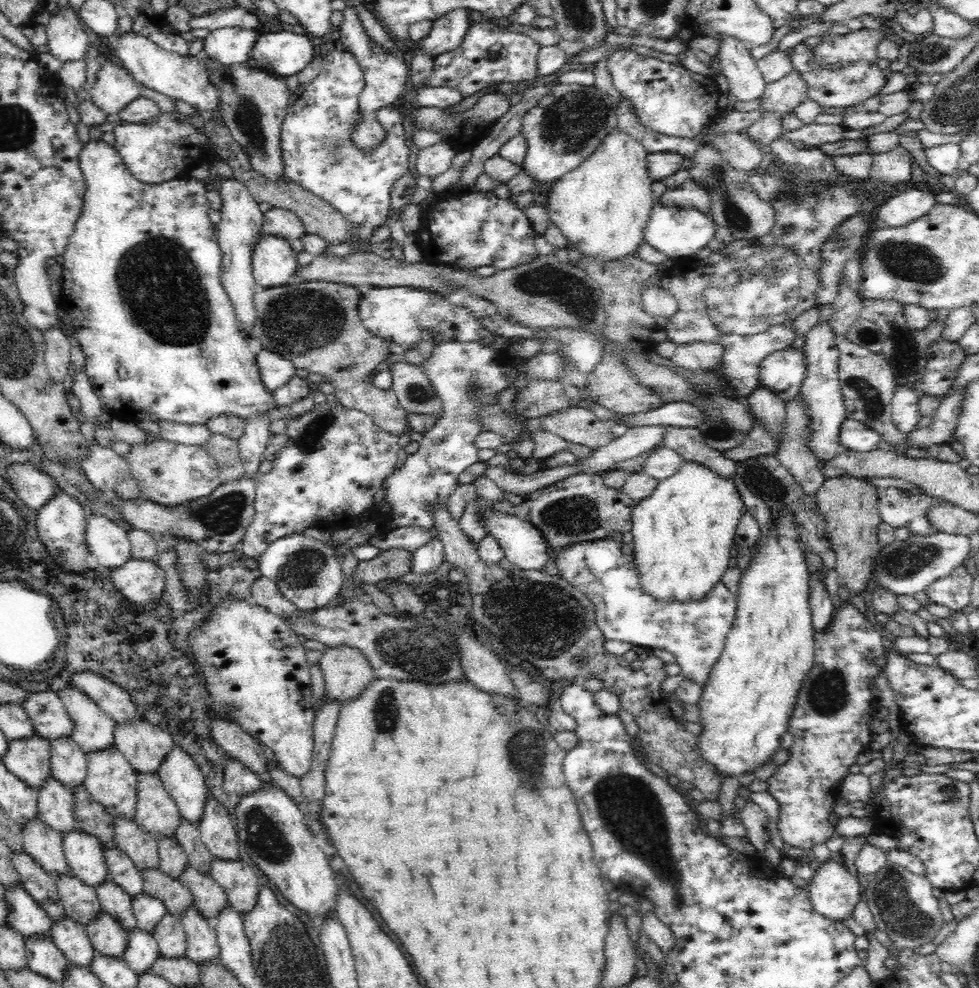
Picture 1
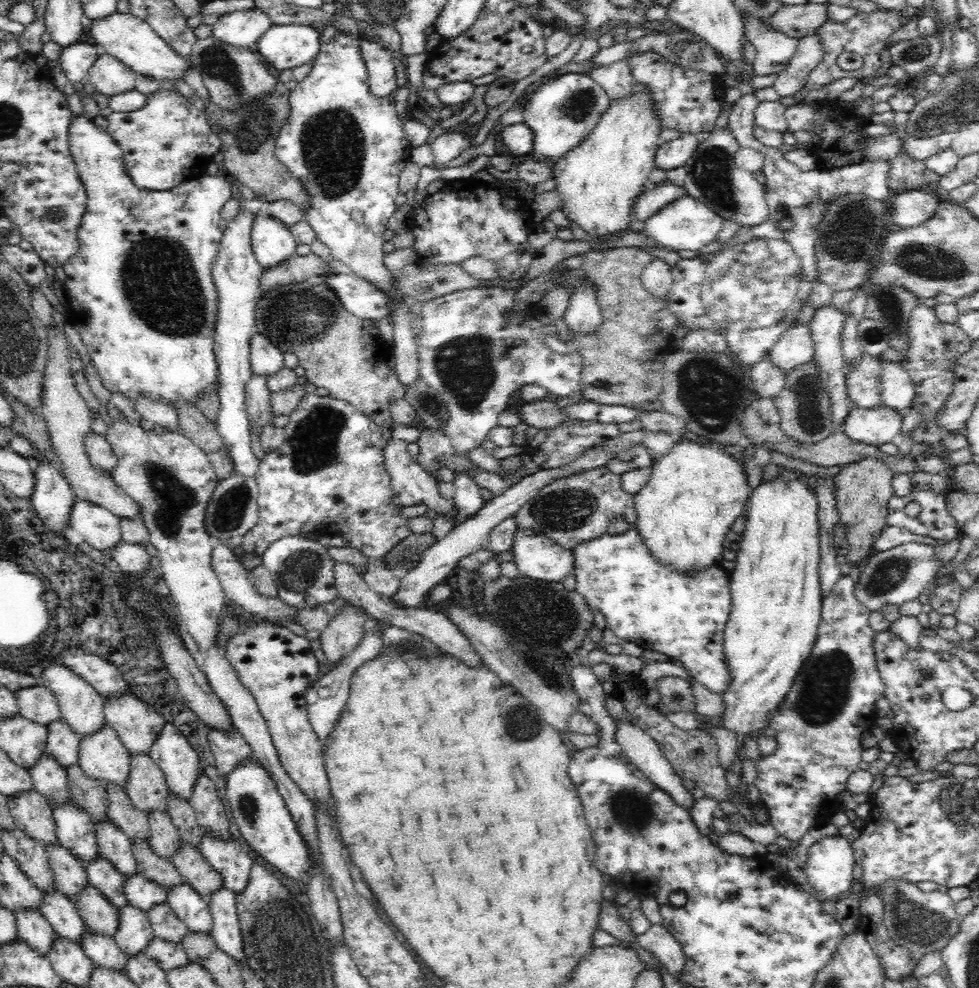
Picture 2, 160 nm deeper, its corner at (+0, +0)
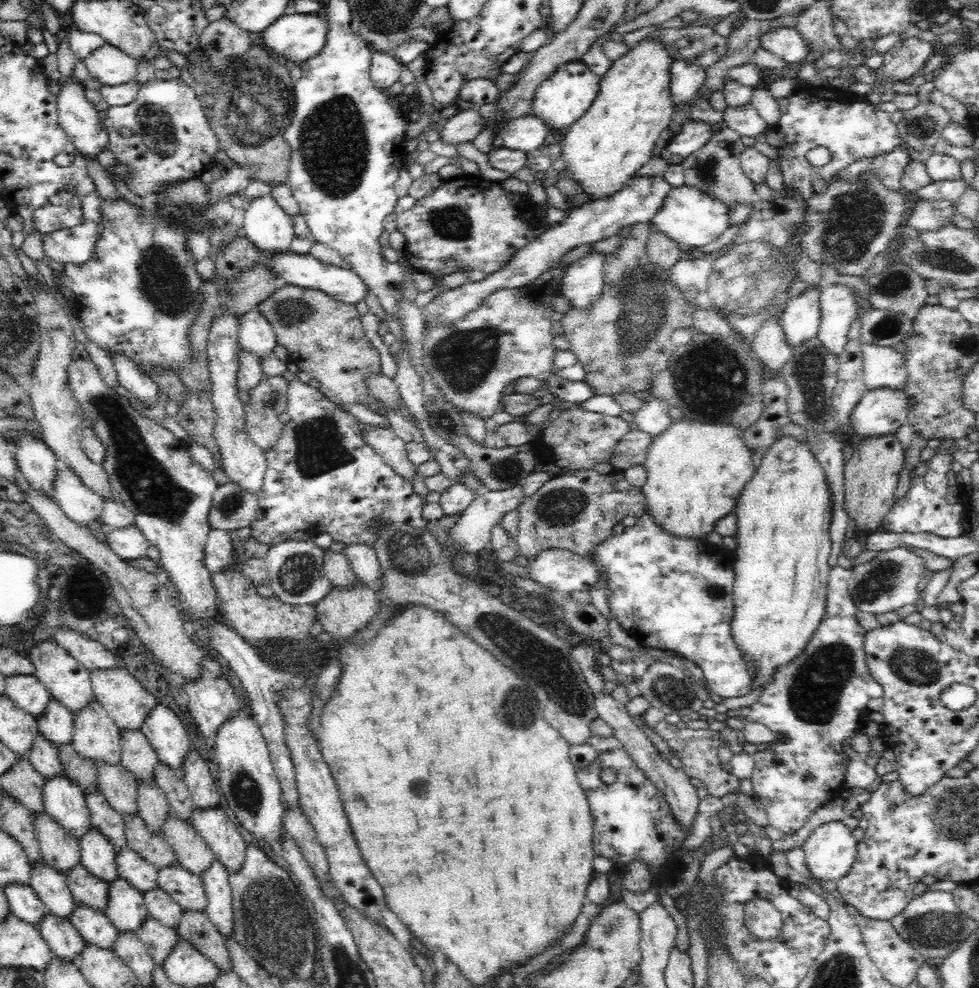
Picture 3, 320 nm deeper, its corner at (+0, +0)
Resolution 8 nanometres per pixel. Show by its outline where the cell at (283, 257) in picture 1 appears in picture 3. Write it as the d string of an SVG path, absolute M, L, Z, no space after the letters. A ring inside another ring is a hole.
M271 194L247 200L242 229L258 250L270 253L288 251L296 236L292 216Z

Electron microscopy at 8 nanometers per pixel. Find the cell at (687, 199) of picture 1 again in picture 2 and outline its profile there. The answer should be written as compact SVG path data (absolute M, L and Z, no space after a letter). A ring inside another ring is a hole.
M667 180L658 184L647 183L636 202L634 202L635 220L646 221L653 213L658 212L667 204L688 195L683 186L669 183Z

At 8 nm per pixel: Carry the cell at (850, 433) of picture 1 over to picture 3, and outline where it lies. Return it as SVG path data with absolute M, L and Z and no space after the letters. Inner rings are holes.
M877 388L866 391L852 411L850 422L855 439L895 434L907 423L910 412L905 391Z

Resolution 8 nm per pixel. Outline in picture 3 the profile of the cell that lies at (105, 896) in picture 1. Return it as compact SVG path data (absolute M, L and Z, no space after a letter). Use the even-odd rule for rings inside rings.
M92 826L79 838L79 843L80 863L84 868L104 882L113 883L119 872L115 861L117 852L110 839Z

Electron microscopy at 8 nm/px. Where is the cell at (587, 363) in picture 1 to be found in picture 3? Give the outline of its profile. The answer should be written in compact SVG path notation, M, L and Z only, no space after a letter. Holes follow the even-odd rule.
M589 252L567 268L560 294L568 298L571 308L585 311L598 300L604 286L604 256L600 252Z

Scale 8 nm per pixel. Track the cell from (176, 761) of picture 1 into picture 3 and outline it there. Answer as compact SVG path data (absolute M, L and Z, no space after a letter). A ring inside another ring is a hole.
M158 700L155 705L156 708L148 714L139 729L146 735L162 763L181 769L192 747L186 725L168 706L163 706Z

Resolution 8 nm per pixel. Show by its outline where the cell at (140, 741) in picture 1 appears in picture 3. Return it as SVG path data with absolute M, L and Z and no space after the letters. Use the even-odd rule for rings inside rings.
M114 667L111 669L94 669L90 673L94 698L100 701L104 709L115 720L115 723L126 731L135 731L142 726L148 714L156 708L156 697L150 694L140 684L134 675L128 673L124 667Z

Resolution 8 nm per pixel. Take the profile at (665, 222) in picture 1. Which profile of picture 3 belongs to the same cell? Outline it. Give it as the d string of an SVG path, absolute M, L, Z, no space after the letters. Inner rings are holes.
M684 185L670 189L662 208L650 220L649 225L660 230L661 234L668 236L672 241L676 241L676 244L680 244L682 250L690 250L710 244L730 228L728 214L728 205L724 205L716 197L704 193L700 188Z

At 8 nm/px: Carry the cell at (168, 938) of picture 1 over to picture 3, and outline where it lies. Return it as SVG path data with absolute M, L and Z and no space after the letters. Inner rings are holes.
M162 887L143 892L143 897L150 916L156 918L166 928L179 930L182 908Z

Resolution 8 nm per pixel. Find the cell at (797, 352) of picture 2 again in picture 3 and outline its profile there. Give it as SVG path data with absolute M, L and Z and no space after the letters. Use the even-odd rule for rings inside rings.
M818 285L809 286L807 291L798 297L789 297L786 308L779 316L780 324L784 329L784 339L792 348L802 346L817 336L820 326L820 293L822 289Z

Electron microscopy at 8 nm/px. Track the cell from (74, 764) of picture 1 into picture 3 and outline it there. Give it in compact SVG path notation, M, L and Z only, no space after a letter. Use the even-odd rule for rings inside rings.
M54 696L50 697L44 714L38 716L38 729L48 741L60 746L72 742L74 718L72 711L58 702Z

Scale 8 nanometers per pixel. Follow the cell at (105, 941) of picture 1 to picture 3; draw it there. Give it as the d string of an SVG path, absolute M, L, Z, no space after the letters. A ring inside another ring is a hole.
M82 863L76 864L65 876L67 885L75 898L75 902L88 906L91 910L106 910L108 904L108 885L102 879L88 872Z

